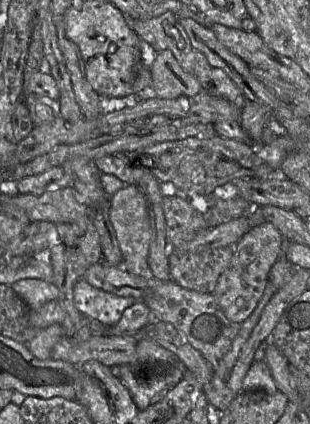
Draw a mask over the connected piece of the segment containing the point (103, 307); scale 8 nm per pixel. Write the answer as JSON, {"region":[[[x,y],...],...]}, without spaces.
{"region":[[[80,279],[74,287],[74,304],[83,315],[107,327],[115,325],[125,309],[135,303],[130,296],[120,296],[96,288]]]}

